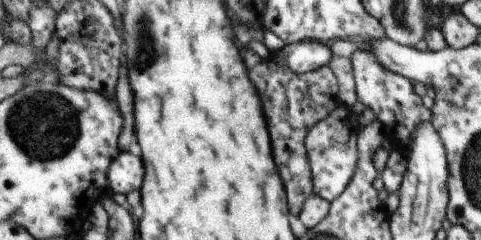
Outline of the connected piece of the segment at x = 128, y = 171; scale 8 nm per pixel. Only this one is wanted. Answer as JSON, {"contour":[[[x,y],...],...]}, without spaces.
{"contour":[[[122,152],[108,170],[110,190],[114,194],[130,194],[132,190],[144,188],[144,162],[136,154]]]}

